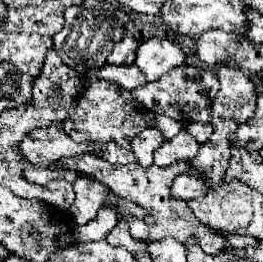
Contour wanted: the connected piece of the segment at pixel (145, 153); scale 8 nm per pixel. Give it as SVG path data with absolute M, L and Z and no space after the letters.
M147 128L141 134L137 134L131 142L131 148L137 154L137 162L141 166L151 166L153 152L157 150L157 146L161 146L161 142L165 142L165 138L157 128Z

